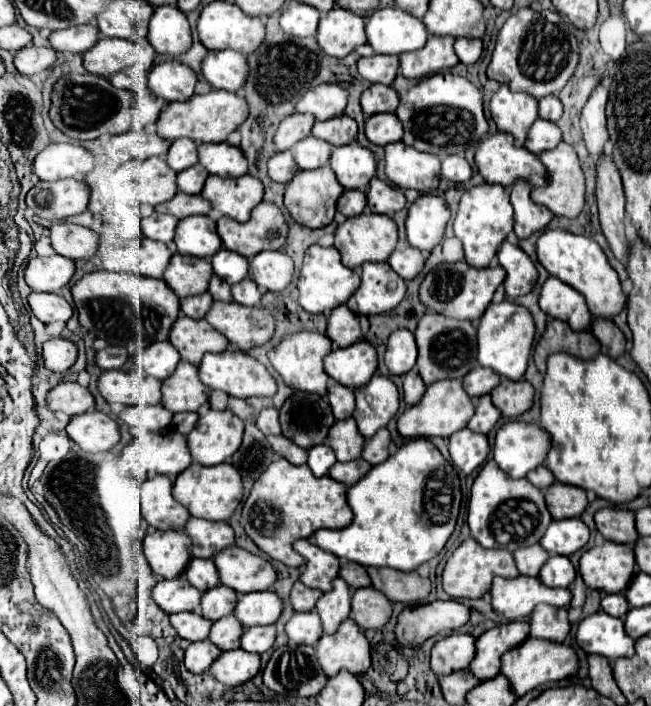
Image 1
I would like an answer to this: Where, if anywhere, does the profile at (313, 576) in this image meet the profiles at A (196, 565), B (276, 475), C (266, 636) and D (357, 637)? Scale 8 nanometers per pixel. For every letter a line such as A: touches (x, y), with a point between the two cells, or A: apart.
A: apart
B: touches (297, 552)
C: apart
D: apart

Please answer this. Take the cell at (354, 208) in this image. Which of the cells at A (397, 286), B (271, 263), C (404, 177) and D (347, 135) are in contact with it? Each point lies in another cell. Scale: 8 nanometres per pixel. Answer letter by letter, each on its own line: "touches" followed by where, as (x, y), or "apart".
A: apart
B: apart
C: apart
D: apart

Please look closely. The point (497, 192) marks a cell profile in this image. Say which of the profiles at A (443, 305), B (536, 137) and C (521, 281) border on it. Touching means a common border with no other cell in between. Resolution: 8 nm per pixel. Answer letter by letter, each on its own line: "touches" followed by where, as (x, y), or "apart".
A: touches (475, 267)
B: apart
C: touches (498, 249)

